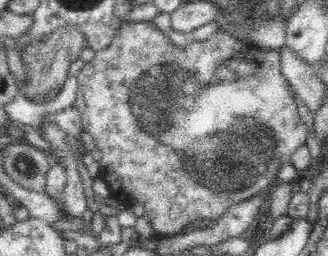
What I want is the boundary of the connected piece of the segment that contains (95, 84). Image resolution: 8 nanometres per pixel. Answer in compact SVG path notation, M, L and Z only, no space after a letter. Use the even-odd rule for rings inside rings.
M152 20L121 21L109 45L105 49L95 51L92 59L85 62L84 67L79 70L76 79L79 87L75 103L82 116L82 128L89 132L95 140L95 147L103 154L102 160L99 162L99 175L107 182L110 195L120 203L123 205L135 201L141 203L145 218L157 233L173 235L181 233L186 230L187 224L196 218L215 222L236 201L253 197L274 184L280 165L289 161L292 154L306 143L307 126L298 115L293 93L291 93L292 88L280 73L279 48L264 50L253 47L225 31L214 33L209 39L203 41L192 40L184 48L177 48L167 40L167 36L152 23ZM219 67L225 67L227 71L235 73L236 81L217 79L216 70Z

